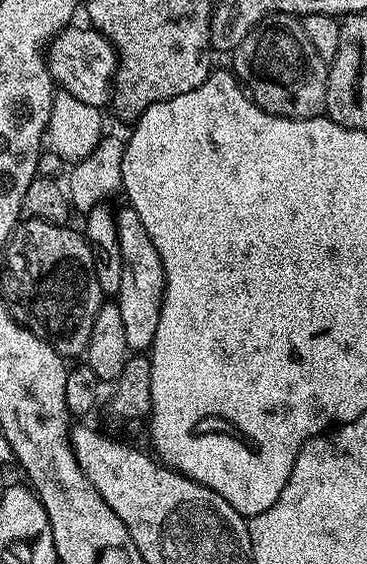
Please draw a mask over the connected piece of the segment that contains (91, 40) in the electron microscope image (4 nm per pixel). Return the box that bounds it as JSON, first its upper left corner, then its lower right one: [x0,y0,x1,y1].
[45,27,117,109]

